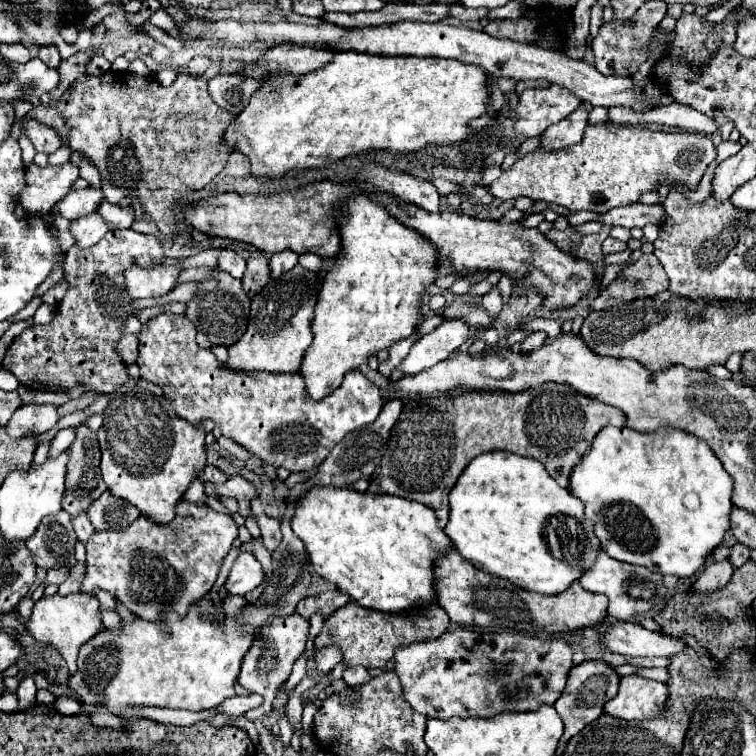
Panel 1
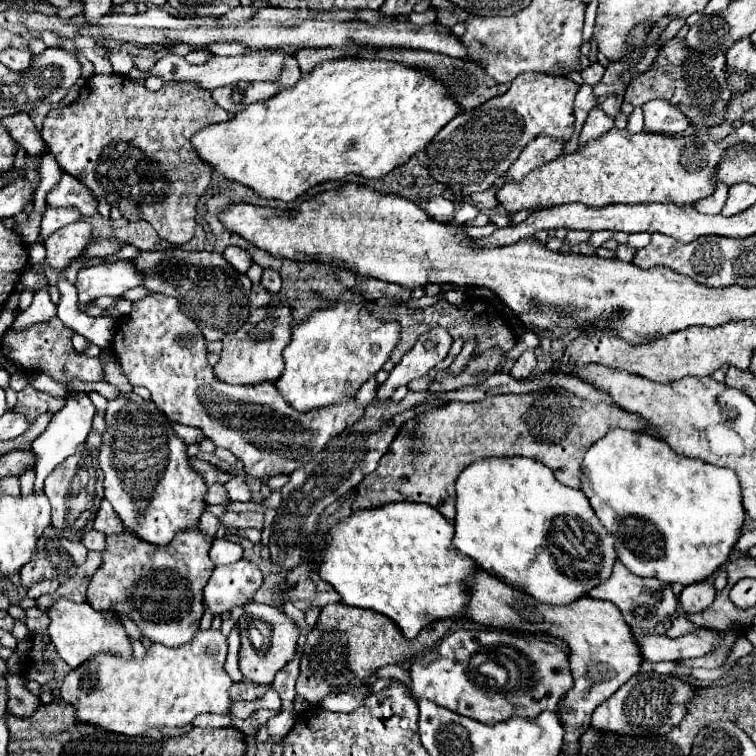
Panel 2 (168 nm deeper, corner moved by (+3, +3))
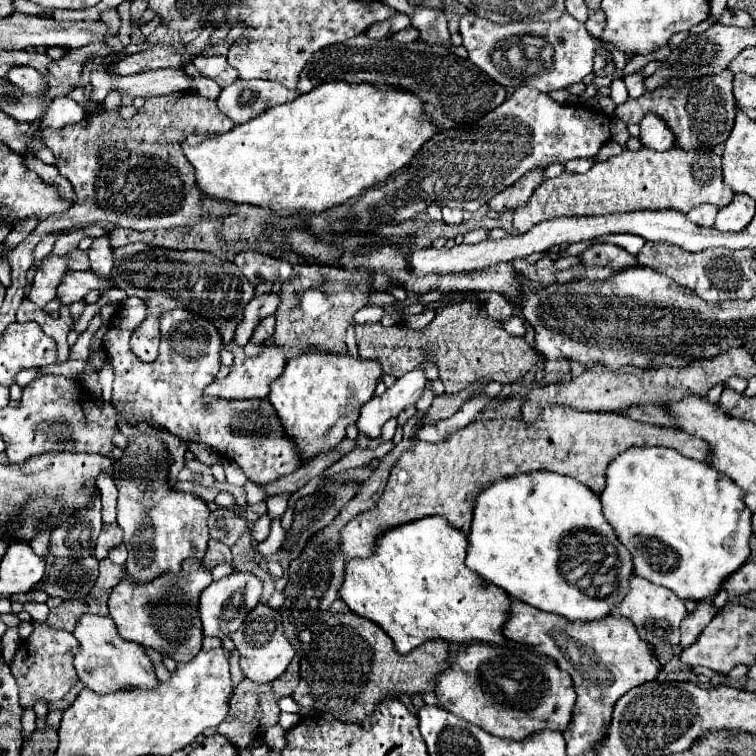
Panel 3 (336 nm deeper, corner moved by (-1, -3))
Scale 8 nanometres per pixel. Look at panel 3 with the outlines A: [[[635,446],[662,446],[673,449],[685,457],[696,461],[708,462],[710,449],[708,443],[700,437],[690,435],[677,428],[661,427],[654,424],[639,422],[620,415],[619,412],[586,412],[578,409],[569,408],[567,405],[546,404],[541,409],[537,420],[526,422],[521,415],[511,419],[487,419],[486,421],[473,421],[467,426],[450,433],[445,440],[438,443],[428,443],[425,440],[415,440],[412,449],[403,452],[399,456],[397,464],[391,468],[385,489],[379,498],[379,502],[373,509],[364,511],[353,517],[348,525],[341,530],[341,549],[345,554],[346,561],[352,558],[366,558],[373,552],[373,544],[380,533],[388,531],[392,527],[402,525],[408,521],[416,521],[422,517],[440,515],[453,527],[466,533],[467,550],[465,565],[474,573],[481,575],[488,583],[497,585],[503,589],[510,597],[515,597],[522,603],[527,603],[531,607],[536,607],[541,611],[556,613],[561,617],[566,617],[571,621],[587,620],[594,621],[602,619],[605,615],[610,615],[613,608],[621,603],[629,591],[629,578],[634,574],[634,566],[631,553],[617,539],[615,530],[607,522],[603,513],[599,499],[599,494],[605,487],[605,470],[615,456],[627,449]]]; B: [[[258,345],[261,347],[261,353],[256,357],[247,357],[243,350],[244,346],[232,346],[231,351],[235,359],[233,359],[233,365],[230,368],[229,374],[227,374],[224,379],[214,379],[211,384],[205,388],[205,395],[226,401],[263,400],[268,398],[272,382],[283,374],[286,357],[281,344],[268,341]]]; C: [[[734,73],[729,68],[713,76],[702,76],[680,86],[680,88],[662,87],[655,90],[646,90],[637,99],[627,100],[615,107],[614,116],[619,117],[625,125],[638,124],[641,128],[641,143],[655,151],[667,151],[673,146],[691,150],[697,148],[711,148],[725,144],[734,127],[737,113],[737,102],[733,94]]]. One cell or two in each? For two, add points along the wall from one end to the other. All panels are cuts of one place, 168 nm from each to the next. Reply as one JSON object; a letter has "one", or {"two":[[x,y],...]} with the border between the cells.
{"A":{"two":[[597,496],[575,478],[549,470],[503,477],[489,483],[474,498],[468,533]]},"B":"one","C":{"two":[[638,124],[648,112],[656,113],[672,131],[676,145]]}}

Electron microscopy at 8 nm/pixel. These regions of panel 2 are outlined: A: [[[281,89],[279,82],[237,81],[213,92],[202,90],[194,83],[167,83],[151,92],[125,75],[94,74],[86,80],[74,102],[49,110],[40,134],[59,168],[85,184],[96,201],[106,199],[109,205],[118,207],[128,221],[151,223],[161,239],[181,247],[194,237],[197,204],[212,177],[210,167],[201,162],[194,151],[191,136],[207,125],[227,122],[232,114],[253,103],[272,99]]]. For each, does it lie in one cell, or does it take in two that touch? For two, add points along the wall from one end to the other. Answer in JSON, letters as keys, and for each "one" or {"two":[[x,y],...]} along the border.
{"A":{"two":[[212,92],[211,97],[230,115]]}}

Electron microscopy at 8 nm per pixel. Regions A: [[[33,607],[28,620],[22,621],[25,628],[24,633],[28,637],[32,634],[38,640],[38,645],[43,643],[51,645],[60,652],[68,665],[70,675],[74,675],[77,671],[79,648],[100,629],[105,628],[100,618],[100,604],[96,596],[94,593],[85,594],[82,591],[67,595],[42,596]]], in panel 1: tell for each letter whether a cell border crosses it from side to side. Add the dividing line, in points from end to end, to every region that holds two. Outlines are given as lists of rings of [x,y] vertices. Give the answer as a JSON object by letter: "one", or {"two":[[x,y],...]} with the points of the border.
{"A":"one"}

